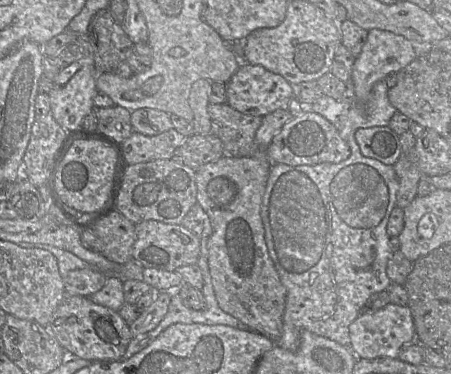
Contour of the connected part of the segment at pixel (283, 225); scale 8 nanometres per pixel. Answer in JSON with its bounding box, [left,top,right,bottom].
[261,80,399,350]

